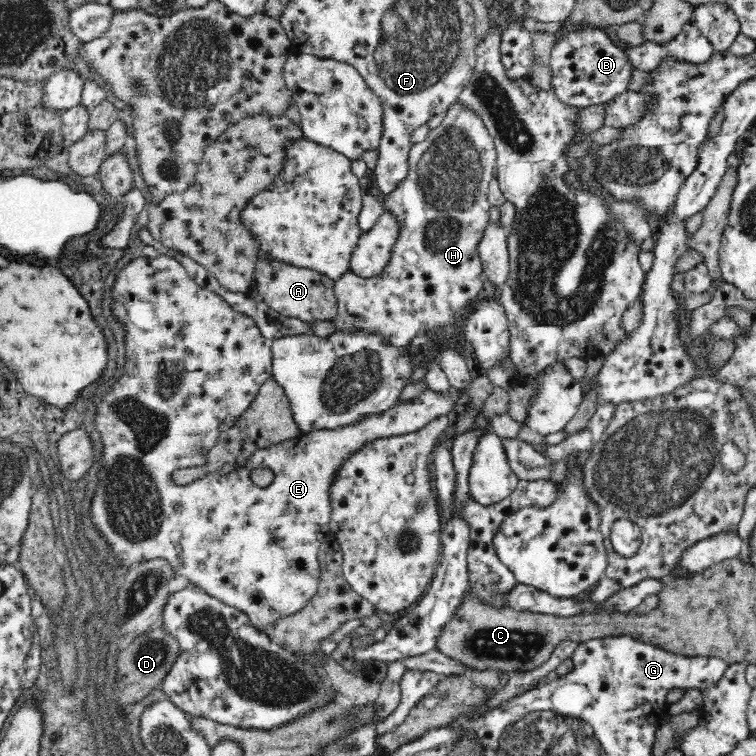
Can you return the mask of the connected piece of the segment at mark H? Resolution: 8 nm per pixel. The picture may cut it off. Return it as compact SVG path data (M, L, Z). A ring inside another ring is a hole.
M460 98L456 99L455 102L452 102L448 106L444 121L439 126L436 126L436 128L430 130L428 136L426 136L426 140L424 142L416 142L416 144L411 146L409 152L409 176L399 184L399 187L392 192L385 202L385 206L393 210L394 214L396 214L403 224L402 238L398 242L398 248L396 248L396 252L391 260L391 265L385 270L383 277L378 277L377 279L363 279L356 276L350 270L335 282L335 293L339 304L334 319L338 330L350 330L350 326L365 328L365 330L370 330L371 328L371 330L375 330L378 334L383 334L387 340L391 340L394 344L404 346L412 338L416 338L420 334L425 334L428 330L446 330L446 328L454 330L454 328L458 328L462 324L462 320L467 320L467 316L470 314L470 308L476 302L474 298L478 298L480 292L484 290L484 279L486 278L482 278L482 274L485 274L485 272L484 268L482 268L483 264L478 250L486 228L490 224L490 206L492 204L487 194L490 180L495 178L494 172L496 172L496 165L497 152L495 141L490 135L486 123L484 123L484 118L480 117L472 107L468 107L464 103L464 100Z

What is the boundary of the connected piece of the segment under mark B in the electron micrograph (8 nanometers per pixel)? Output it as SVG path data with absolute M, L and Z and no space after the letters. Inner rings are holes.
M570 25L558 36L551 52L552 90L572 106L608 104L628 91L632 72L637 69L625 49L607 27Z

